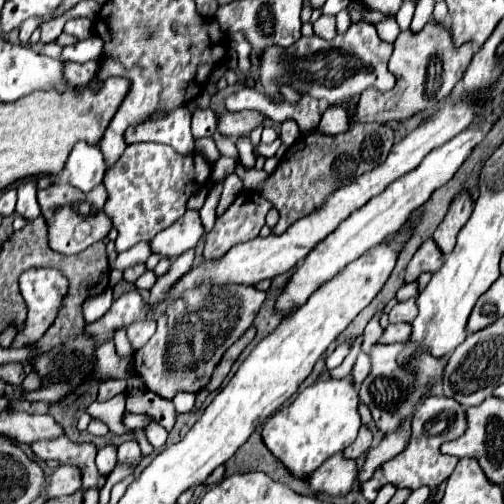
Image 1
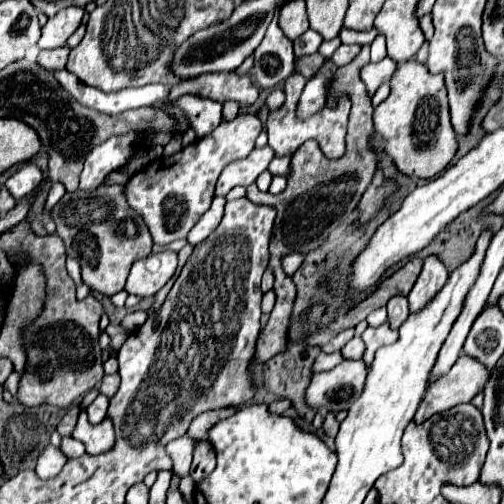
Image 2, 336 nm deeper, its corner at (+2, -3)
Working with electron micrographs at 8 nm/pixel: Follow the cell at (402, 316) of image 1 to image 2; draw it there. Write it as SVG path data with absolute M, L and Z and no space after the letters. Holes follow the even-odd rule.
M383 323L381 327L367 327L365 333L363 333L363 341L365 341L365 345L367 345L363 361L365 361L367 365L371 365L375 351L377 351L379 347L383 347L383 345L395 343L397 337L399 337L397 329L391 329L389 323Z

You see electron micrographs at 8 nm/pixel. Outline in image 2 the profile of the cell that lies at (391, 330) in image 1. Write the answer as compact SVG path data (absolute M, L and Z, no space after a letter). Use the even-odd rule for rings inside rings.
M353 337L343 349L341 349L345 359L361 359L365 353L365 343L361 337Z

